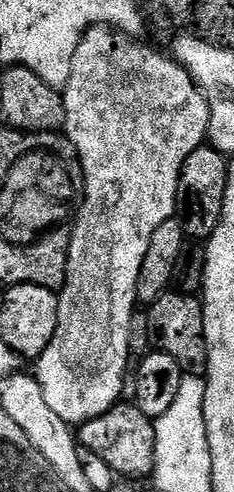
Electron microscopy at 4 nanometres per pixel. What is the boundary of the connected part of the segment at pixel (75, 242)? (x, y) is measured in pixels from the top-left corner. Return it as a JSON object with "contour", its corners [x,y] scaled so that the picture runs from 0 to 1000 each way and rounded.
{"contour":[[[393,53],[385,61],[368,61],[355,77],[329,89],[329,98],[303,108],[303,144],[295,146],[295,163],[261,179],[269,193],[269,217],[278,220],[278,236],[269,238],[269,256],[295,287],[321,295],[325,309],[338,311],[338,331],[355,343],[355,390],[346,396],[346,417],[329,427],[329,441],[316,445],[303,463],[303,494],[295,496],[295,512],[286,514],[286,569],[269,575],[261,587],[248,591],[252,624],[244,626],[244,675],[226,675],[226,691],[209,691],[209,707],[192,707],[192,715],[167,730],[158,730],[158,744],[167,744],[167,760],[158,758],[158,774],[175,797],[192,805],[192,821],[209,821],[209,829],[226,829],[226,837],[244,837],[244,846],[261,846],[261,854],[278,854],[291,862],[350,862],[406,850],[410,835],[397,829],[397,817],[440,817],[444,827],[496,823],[500,813],[526,801],[526,766],[547,766],[551,744],[543,752],[543,728],[564,726],[560,709],[551,707],[551,675],[560,673],[560,646],[585,634],[585,600],[577,587],[585,585],[585,569],[603,553],[603,528],[620,528],[620,512],[637,512],[637,488],[654,480],[654,472],[671,472],[671,463],[688,463],[688,455],[705,455],[705,447],[752,441],[748,409],[756,407],[756,374],[774,358],[774,341],[791,333],[791,325],[808,325],[816,311],[842,303],[846,297],[872,295],[885,289],[885,262],[893,260],[893,211],[885,199],[855,183],[842,169],[803,154],[799,144],[748,124],[726,108],[692,110],[679,102],[658,102],[645,93],[624,93],[620,87],[594,85],[611,81],[581,81],[556,69],[530,69],[521,61],[483,61],[466,53]]]}

